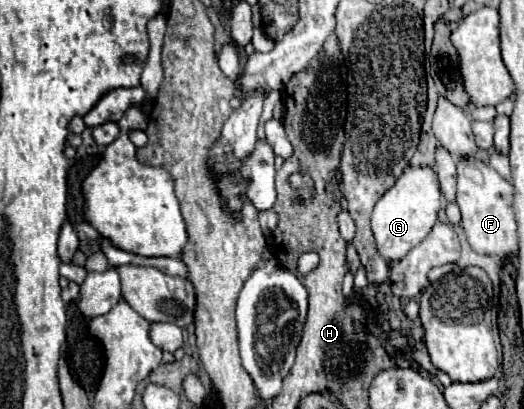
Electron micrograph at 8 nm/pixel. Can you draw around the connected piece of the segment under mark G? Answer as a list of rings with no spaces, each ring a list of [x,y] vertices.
[[[406,168],[396,184],[376,202],[372,212],[372,232],[376,238],[378,254],[388,262],[402,260],[402,256],[406,256],[426,238],[438,220],[440,206],[442,198],[436,172],[432,168]]]

